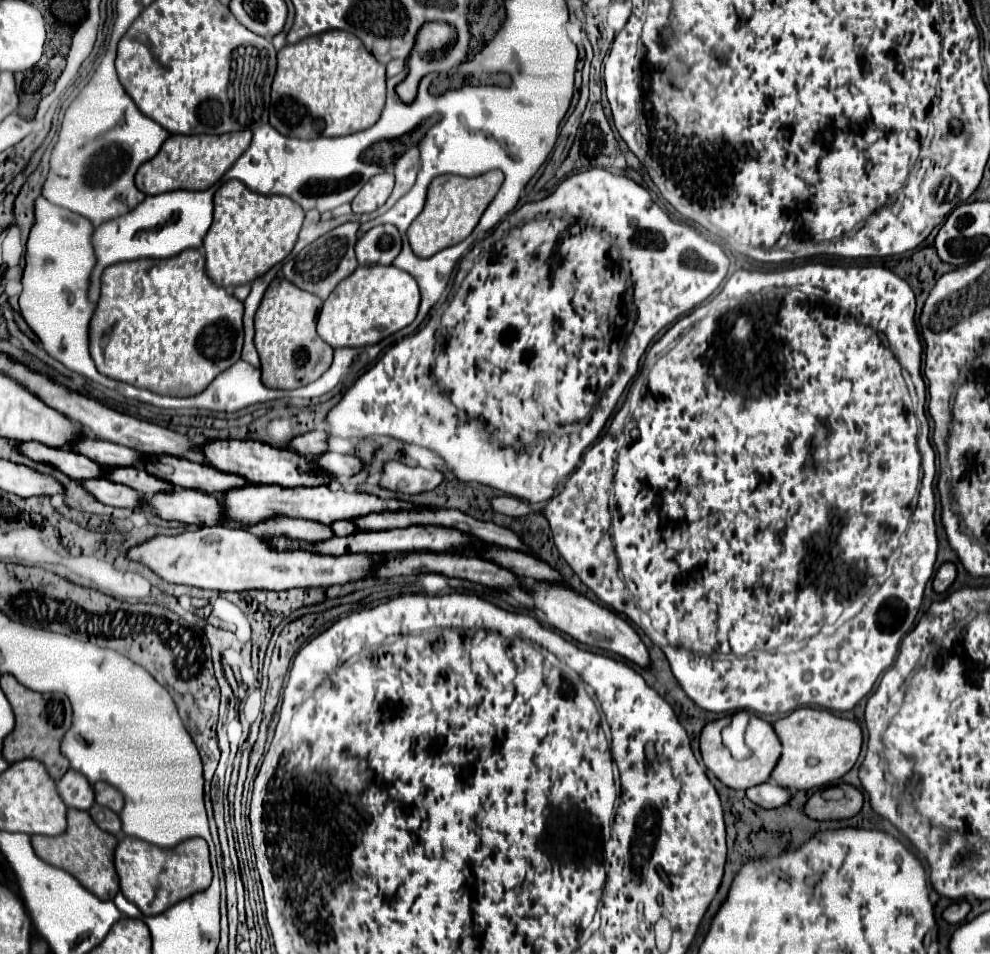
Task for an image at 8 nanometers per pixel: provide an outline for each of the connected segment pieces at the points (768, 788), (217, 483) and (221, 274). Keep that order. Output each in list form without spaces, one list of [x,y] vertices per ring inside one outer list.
[[[763,783],[763,785],[751,787],[747,791],[747,797],[755,805],[765,807],[765,809],[775,809],[775,807],[781,807],[787,801],[791,801],[791,793],[785,787],[779,787],[779,785],[773,785],[773,783]]]
[[[149,457],[145,471],[151,475],[165,479],[177,487],[185,489],[197,489],[205,493],[225,493],[231,491],[233,487],[245,487],[249,485],[247,479],[233,475],[233,473],[223,473],[217,471],[211,465],[195,463],[189,459],[177,459],[177,457]]]
[[[231,179],[215,193],[215,219],[205,235],[207,275],[219,287],[245,285],[281,263],[295,247],[305,211],[289,197],[253,193],[241,181]]]

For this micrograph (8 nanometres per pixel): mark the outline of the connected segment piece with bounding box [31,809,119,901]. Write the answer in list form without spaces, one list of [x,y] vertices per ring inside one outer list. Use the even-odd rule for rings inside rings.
[[[69,809],[67,813],[67,831],[63,835],[57,837],[45,837],[45,835],[33,835],[31,843],[35,853],[49,865],[55,865],[59,869],[69,871],[75,879],[79,879],[79,883],[91,891],[93,895],[97,895],[103,901],[113,901],[117,891],[119,891],[119,877],[117,871],[113,867],[113,853],[117,847],[117,837],[101,831],[91,815],[87,811],[77,811],[77,809]]]

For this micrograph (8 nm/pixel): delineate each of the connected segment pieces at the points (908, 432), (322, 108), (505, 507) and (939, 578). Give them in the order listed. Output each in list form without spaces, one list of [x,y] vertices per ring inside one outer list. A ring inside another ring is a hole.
[[[683,217],[683,221],[675,221],[675,223],[687,223],[693,229],[697,229],[705,239],[717,243],[723,249],[723,253],[727,255],[727,259],[729,259],[727,261],[727,275],[725,275],[723,283],[703,303],[699,303],[688,315],[679,318],[659,341],[655,342],[652,348],[647,351],[639,376],[637,374],[637,377],[634,378],[623,406],[613,416],[611,425],[606,433],[602,435],[600,441],[596,441],[585,451],[585,455],[581,457],[581,465],[571,473],[571,477],[567,479],[565,487],[561,489],[561,493],[555,495],[553,499],[549,499],[547,507],[543,509],[545,519],[549,521],[549,527],[551,527],[551,533],[553,533],[553,539],[555,539],[555,547],[559,549],[561,557],[569,563],[569,567],[575,571],[575,575],[597,595],[597,599],[601,599],[605,605],[613,607],[617,613],[627,615],[627,618],[631,619],[650,638],[652,643],[663,651],[666,658],[669,659],[673,675],[677,677],[679,685],[683,687],[683,691],[701,709],[711,711],[711,713],[737,713],[737,711],[751,711],[753,709],[755,713],[775,715],[775,713],[791,713],[793,709],[797,709],[801,705],[819,705],[819,707],[827,707],[829,711],[849,711],[873,689],[877,677],[893,665],[897,647],[899,647],[901,639],[913,629],[913,621],[915,621],[915,617],[919,613],[919,607],[921,607],[921,601],[923,601],[925,585],[927,585],[927,581],[931,579],[931,575],[935,571],[935,555],[937,555],[937,535],[935,535],[935,517],[933,517],[933,511],[935,511],[935,495],[933,495],[935,453],[933,453],[933,449],[929,445],[929,421],[927,421],[927,415],[925,415],[925,383],[923,383],[921,371],[919,371],[923,345],[921,345],[921,339],[919,339],[917,325],[915,325],[915,295],[913,295],[911,287],[903,279],[899,279],[895,273],[891,273],[885,267],[871,265],[860,267],[857,265],[844,267],[828,266],[821,263],[814,264],[811,261],[803,265],[792,265],[791,267],[787,267],[785,264],[755,263],[751,257],[733,251],[723,239],[719,239],[717,235],[711,235],[701,225],[697,225],[697,223],[693,223],[693,221],[685,219],[685,217]],[[877,331],[885,333],[889,345],[883,343],[881,333],[877,333]],[[901,367],[911,375],[915,391],[917,391],[917,397],[919,397],[915,413],[913,413],[911,397],[907,393],[907,387],[905,387],[905,381],[903,381],[903,375],[901,375]],[[917,491],[919,491],[919,501],[921,503],[917,501],[917,507],[913,509],[911,505],[913,505],[913,497],[915,497]],[[887,558],[889,558],[889,565],[884,570],[881,565],[882,563],[877,559],[883,560]],[[851,565],[868,565],[866,580],[874,580],[874,583],[871,581],[870,584],[863,585],[862,591],[858,591],[855,598],[853,598],[853,595],[855,595],[857,575],[853,575]],[[842,603],[849,603],[851,606],[848,609],[843,609]]]
[[[327,31],[307,37],[295,45],[285,45],[277,55],[277,73],[271,89],[271,125],[285,137],[317,139],[339,137],[369,129],[385,105],[385,65],[379,63],[365,45],[347,31]]]
[[[503,495],[503,497],[495,497],[491,501],[493,509],[503,513],[503,515],[511,515],[511,517],[521,517],[521,515],[529,515],[531,513],[531,505],[517,499],[517,497],[509,497],[509,495]]]
[[[943,563],[943,565],[939,567],[935,579],[933,579],[933,589],[935,589],[935,593],[947,591],[949,585],[955,581],[955,575],[957,575],[955,565],[953,565],[953,563]]]

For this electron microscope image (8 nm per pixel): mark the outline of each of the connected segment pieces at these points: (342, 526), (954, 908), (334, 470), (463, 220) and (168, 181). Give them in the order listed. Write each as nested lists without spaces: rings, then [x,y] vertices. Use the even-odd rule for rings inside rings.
[[[337,521],[331,525],[331,529],[335,531],[337,537],[347,537],[347,535],[353,535],[359,531],[359,527],[355,527],[353,521]]]
[[[959,901],[959,903],[951,903],[951,905],[945,909],[943,917],[945,917],[945,921],[949,921],[949,923],[961,923],[961,921],[967,917],[969,911],[971,911],[971,905],[969,905],[967,901]]]
[[[325,453],[321,459],[317,459],[317,465],[325,471],[329,471],[333,477],[349,479],[357,475],[363,469],[363,463],[355,455],[339,455],[339,453]]]
[[[487,171],[479,177],[457,177],[457,175],[441,175],[433,179],[427,193],[425,209],[419,213],[419,217],[411,223],[407,237],[411,243],[411,249],[417,257],[431,257],[439,253],[441,249],[447,249],[471,235],[471,231],[477,227],[483,211],[489,207],[493,197],[497,195],[499,187],[503,185],[503,173],[501,171]]]
[[[251,131],[225,133],[225,135],[171,135],[159,153],[143,163],[135,175],[139,191],[145,195],[167,193],[175,189],[209,189],[215,185],[235,159],[249,147]]]

